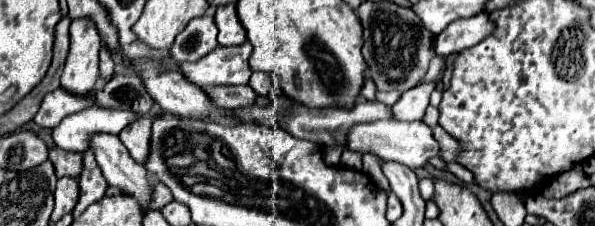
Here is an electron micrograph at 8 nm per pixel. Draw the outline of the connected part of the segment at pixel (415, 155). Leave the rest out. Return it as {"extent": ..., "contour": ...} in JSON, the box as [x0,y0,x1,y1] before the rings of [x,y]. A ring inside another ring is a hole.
{"extent":[346,121,438,169],"contour":[[[370,121],[370,123],[358,123],[354,127],[350,127],[348,135],[346,135],[346,147],[350,151],[358,151],[358,153],[372,153],[384,161],[394,161],[394,163],[402,163],[410,169],[422,167],[430,161],[430,157],[438,155],[438,143],[432,137],[432,129],[422,123],[422,121]]]}

